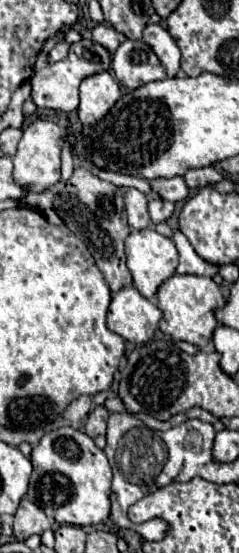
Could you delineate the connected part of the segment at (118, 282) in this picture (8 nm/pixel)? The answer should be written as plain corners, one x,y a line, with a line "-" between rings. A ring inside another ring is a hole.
78,167
74,169
74,175
66,183
60,181
52,185
48,191
52,193
54,211
62,217
66,227
88,245
112,293
132,285
132,275
126,267
126,253
124,253
124,241
130,235
130,227
126,223
126,211
124,211
120,187
98,179
94,173
90,173
84,167

